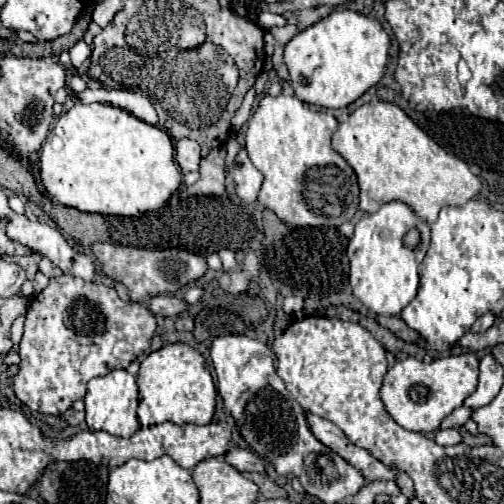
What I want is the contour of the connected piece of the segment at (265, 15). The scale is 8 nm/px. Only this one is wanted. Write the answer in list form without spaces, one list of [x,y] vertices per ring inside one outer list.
[[[260,12],[258,14],[258,24],[264,28],[264,30],[270,30],[274,26],[282,26],[286,20],[278,14],[272,14],[272,12]]]

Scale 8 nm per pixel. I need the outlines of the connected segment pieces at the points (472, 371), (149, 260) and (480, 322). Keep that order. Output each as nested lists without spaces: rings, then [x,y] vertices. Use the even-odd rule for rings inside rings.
[[[452,354],[448,358],[438,358],[430,364],[416,360],[414,356],[406,356],[398,360],[392,368],[388,368],[380,398],[388,410],[388,414],[410,432],[434,432],[438,430],[444,416],[448,416],[454,408],[462,406],[464,398],[474,392],[478,384],[478,358],[476,354]]]
[[[100,242],[92,246],[94,256],[102,262],[104,274],[122,282],[130,290],[132,302],[142,302],[156,294],[174,294],[180,286],[198,280],[208,270],[206,260],[198,254],[190,254],[180,248],[166,248],[166,250],[146,250],[134,246],[116,246],[108,242]]]
[[[488,312],[488,314],[480,316],[480,318],[474,322],[474,328],[470,328],[470,330],[472,330],[472,332],[484,332],[484,330],[488,330],[488,328],[494,324],[494,320],[496,320],[496,314]]]

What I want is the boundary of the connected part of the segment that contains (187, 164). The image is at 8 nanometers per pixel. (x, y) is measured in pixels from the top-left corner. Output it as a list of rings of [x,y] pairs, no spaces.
[[[182,138],[174,146],[176,146],[176,162],[180,164],[182,172],[186,174],[186,172],[198,170],[198,164],[200,164],[200,146],[198,146],[198,142],[194,142],[190,138]]]

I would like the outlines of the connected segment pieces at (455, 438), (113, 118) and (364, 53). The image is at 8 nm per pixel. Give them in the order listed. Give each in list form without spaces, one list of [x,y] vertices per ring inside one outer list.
[[[448,428],[448,430],[438,430],[436,432],[436,442],[440,446],[454,446],[462,442],[462,434],[456,428]]]
[[[92,102],[74,104],[56,120],[42,144],[40,178],[50,198],[62,206],[104,216],[136,216],[162,208],[164,202],[180,188],[182,172],[174,162],[174,146],[164,130],[146,124],[112,104]]]
[[[338,10],[300,30],[284,50],[296,96],[324,108],[346,108],[368,88],[376,86],[388,64],[390,36],[380,22],[352,10]]]

